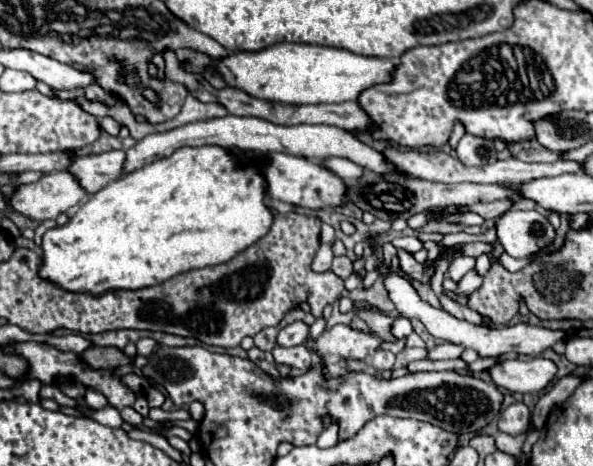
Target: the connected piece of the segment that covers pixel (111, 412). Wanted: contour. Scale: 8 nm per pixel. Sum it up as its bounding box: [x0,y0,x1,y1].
[89,405,123,427]

